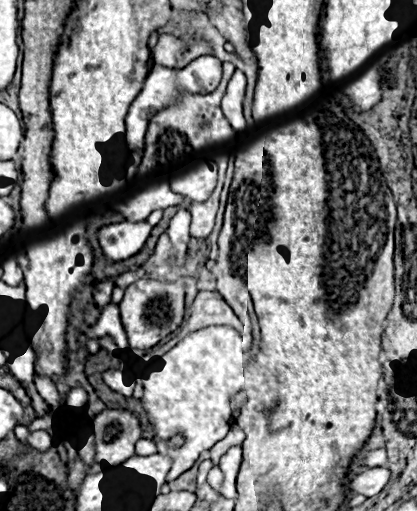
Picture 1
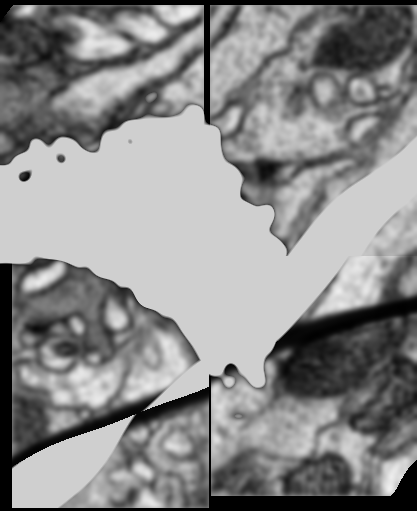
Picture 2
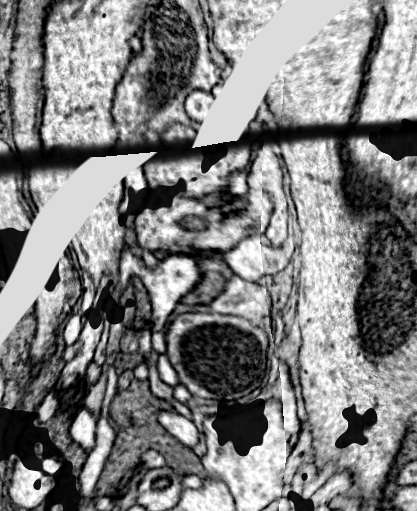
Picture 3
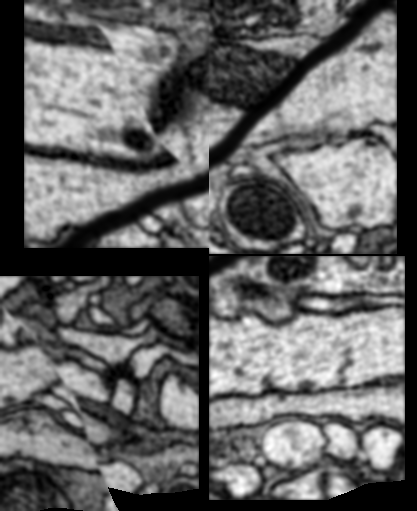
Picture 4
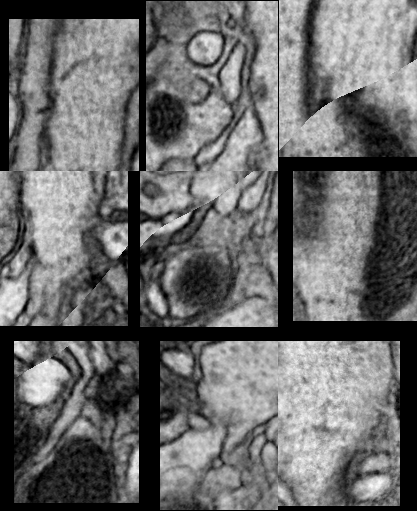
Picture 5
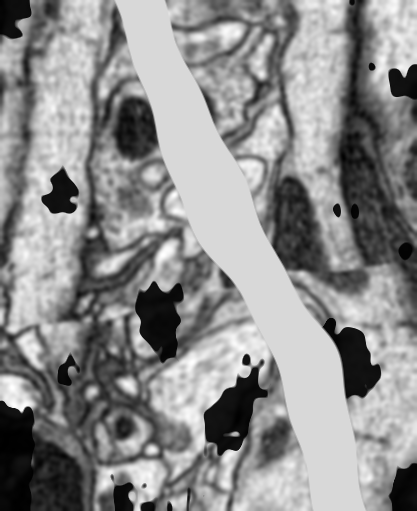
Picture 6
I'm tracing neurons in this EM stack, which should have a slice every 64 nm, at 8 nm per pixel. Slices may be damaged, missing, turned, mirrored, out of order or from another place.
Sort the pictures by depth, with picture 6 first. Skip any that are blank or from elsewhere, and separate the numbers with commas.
6, 1, 5, 4, 3, 2

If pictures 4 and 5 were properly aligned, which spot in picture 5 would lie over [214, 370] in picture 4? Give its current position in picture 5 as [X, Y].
[74, 46]

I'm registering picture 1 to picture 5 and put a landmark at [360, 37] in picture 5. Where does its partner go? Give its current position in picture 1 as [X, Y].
[366, 37]

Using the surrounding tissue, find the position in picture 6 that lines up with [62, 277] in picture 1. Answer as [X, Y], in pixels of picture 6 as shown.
[45, 291]

